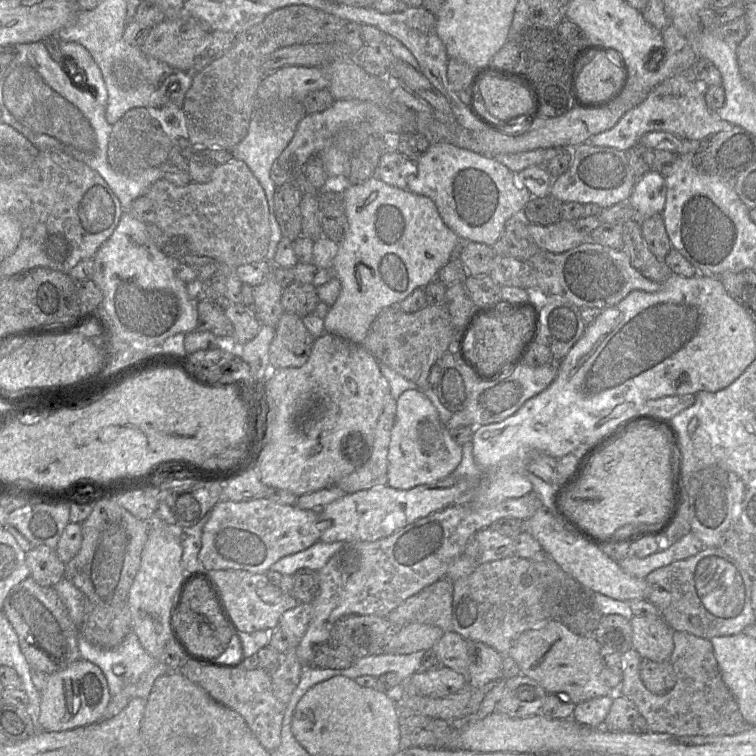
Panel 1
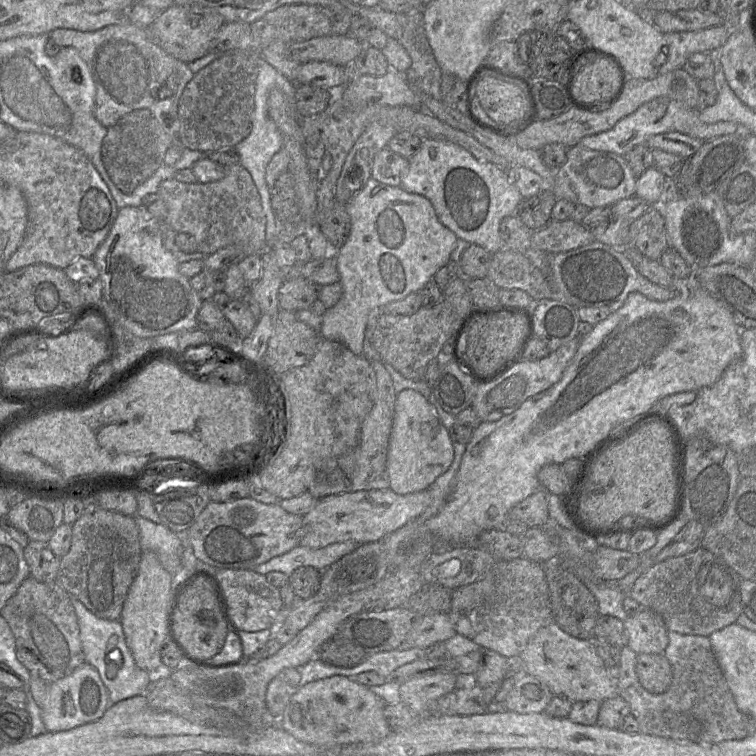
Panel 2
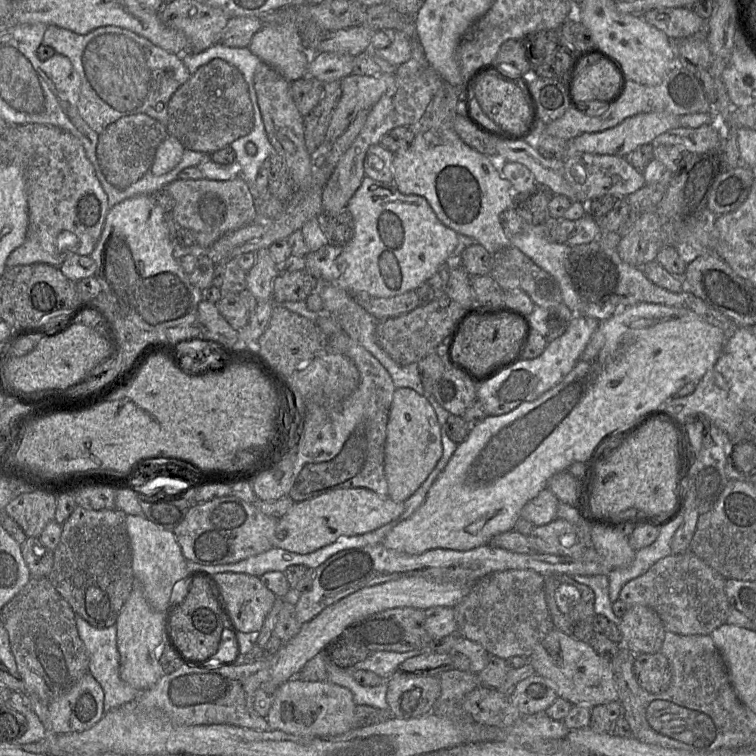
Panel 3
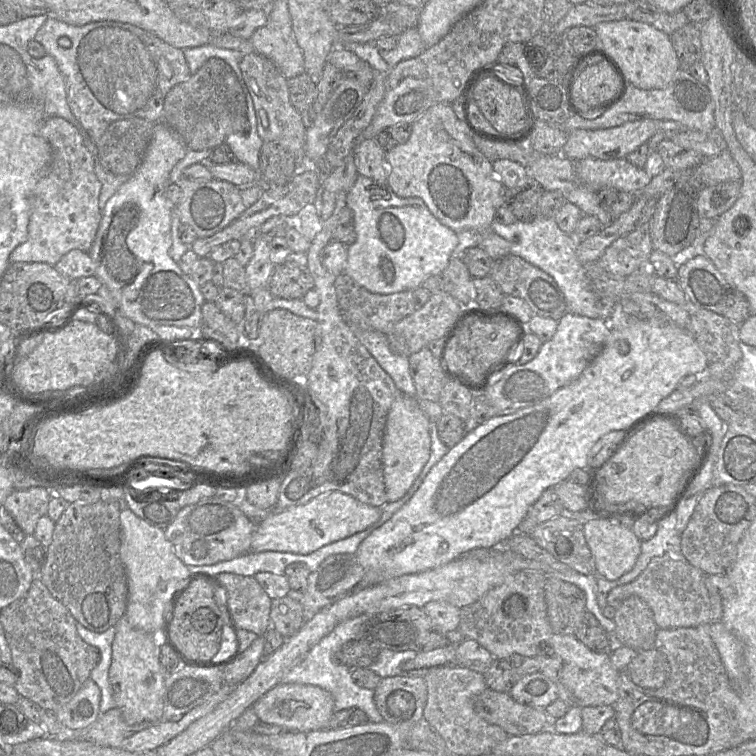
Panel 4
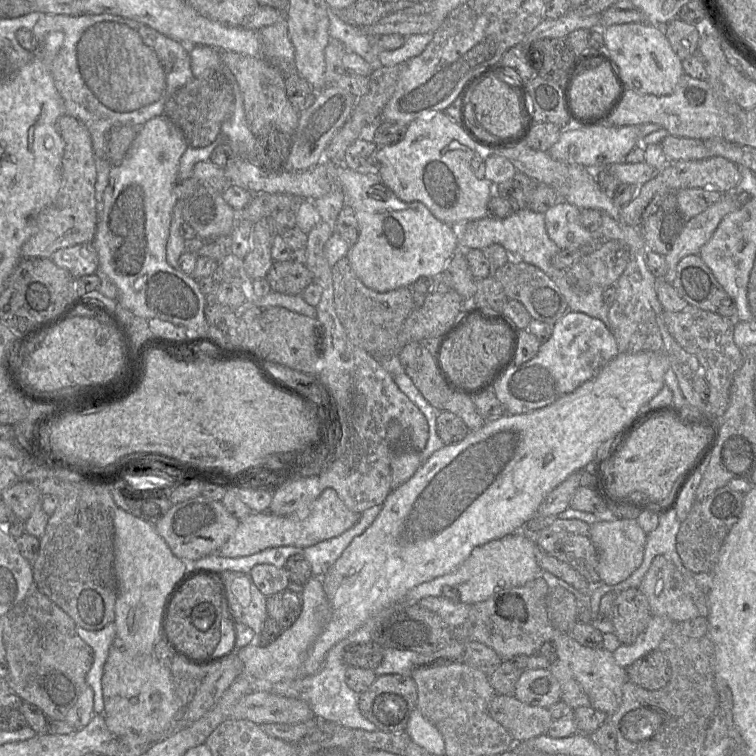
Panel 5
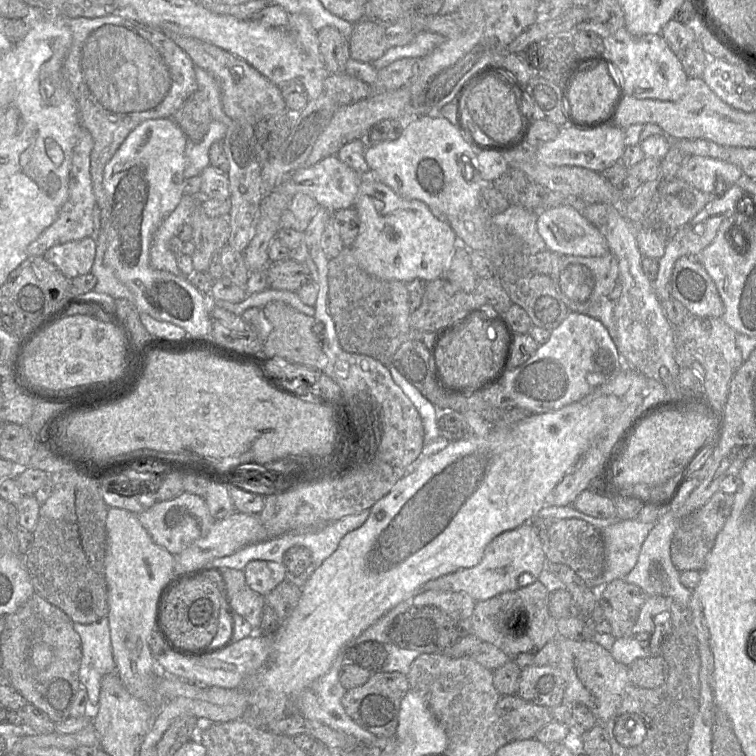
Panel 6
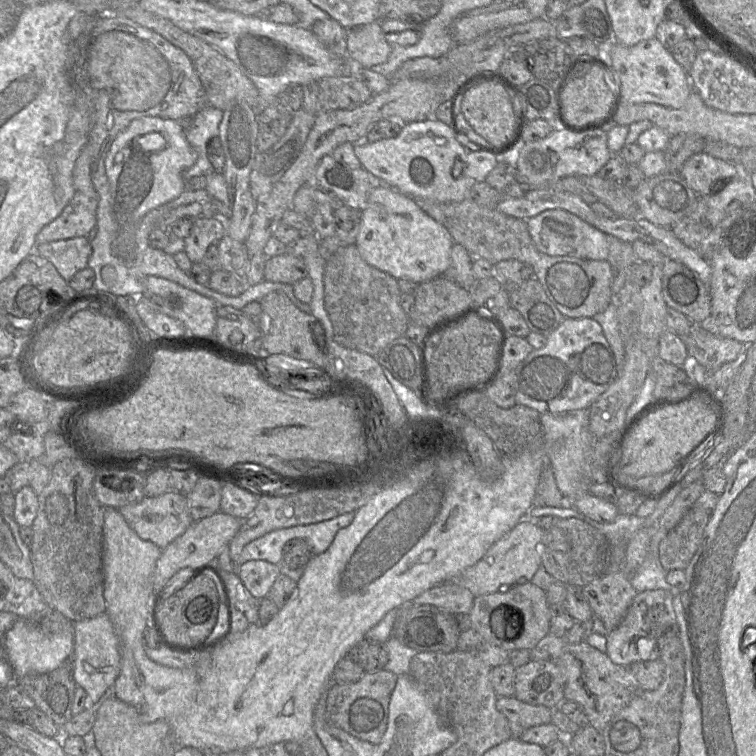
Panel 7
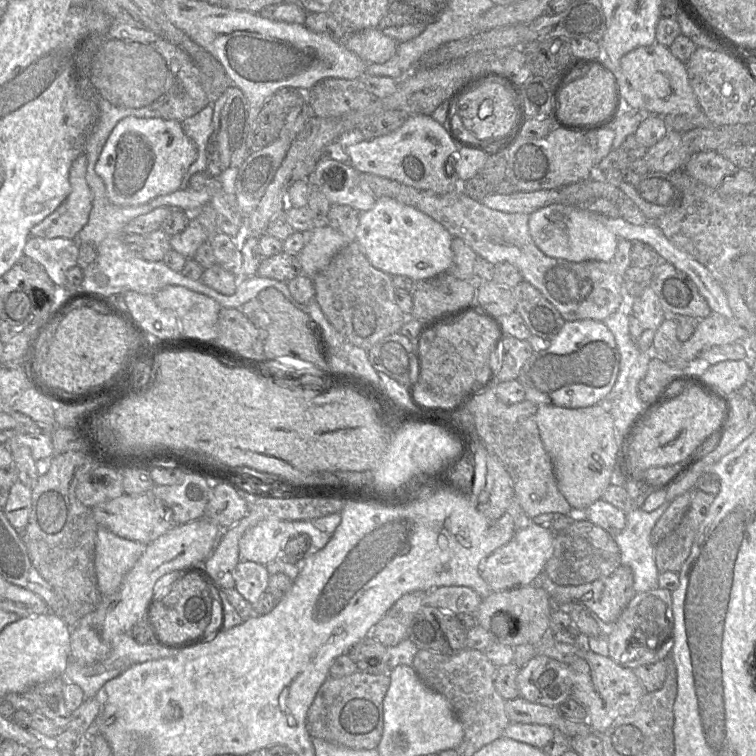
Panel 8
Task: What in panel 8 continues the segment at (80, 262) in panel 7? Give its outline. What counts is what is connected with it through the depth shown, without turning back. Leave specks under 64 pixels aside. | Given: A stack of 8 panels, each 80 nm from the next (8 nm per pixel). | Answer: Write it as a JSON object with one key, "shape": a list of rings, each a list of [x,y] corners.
{"shape":[[[30,236],[23,255],[40,264],[56,287],[66,283],[66,272],[77,265],[79,244],[76,239]]]}

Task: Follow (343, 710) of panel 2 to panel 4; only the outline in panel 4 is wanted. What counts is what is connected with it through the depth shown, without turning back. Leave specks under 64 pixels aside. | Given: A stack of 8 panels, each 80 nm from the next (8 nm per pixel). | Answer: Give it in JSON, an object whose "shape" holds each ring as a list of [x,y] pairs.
{"shape":[[[278,684],[253,705],[252,710],[262,722],[281,726],[289,732],[324,730],[334,714],[332,695],[317,686],[306,684]]]}

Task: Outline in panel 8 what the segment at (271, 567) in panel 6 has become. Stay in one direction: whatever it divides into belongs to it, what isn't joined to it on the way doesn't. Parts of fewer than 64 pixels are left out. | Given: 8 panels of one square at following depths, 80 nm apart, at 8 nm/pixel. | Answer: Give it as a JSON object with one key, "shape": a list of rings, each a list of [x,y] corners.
{"shape":[[[240,561],[234,571],[235,589],[252,605],[267,590],[270,574],[265,565]]]}

